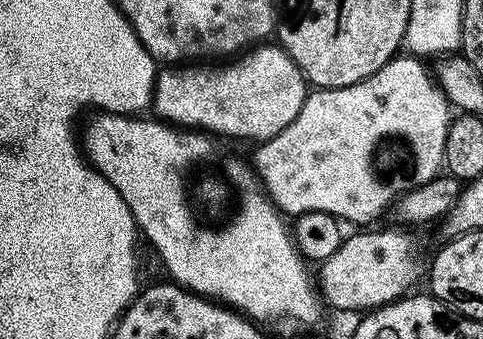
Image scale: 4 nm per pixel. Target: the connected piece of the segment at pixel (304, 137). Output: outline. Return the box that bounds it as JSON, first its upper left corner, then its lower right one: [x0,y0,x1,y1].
[250,56,454,224]

